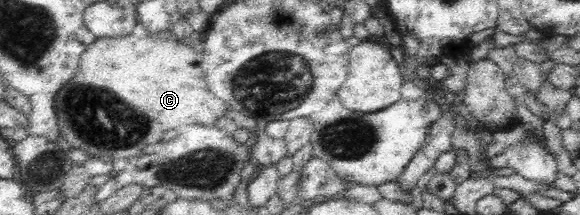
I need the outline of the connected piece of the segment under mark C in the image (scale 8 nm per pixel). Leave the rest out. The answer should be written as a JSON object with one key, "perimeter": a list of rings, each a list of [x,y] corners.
{"perimeter":[[[125,35],[119,38],[100,38],[92,42],[82,54],[81,62],[72,80],[62,86],[54,98],[59,135],[70,146],[82,149],[88,156],[117,160],[138,156],[148,144],[154,144],[172,135],[172,128],[182,124],[214,127],[220,116],[226,115],[226,103],[208,90],[201,70],[203,54],[173,38],[141,38]]]}

